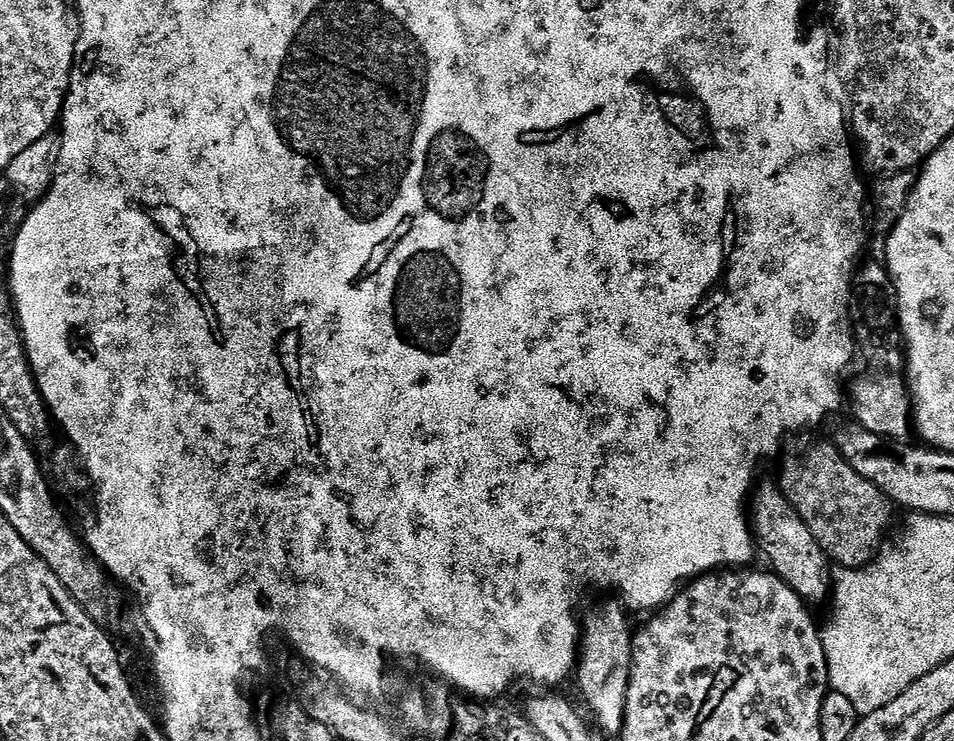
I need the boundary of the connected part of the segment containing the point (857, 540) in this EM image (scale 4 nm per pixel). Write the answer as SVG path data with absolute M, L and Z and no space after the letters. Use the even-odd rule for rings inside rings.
M835 446L812 448L801 460L790 461L778 487L798 510L802 522L810 526L810 534L814 534L833 565L865 568L889 535L894 504L874 482L862 478Z

